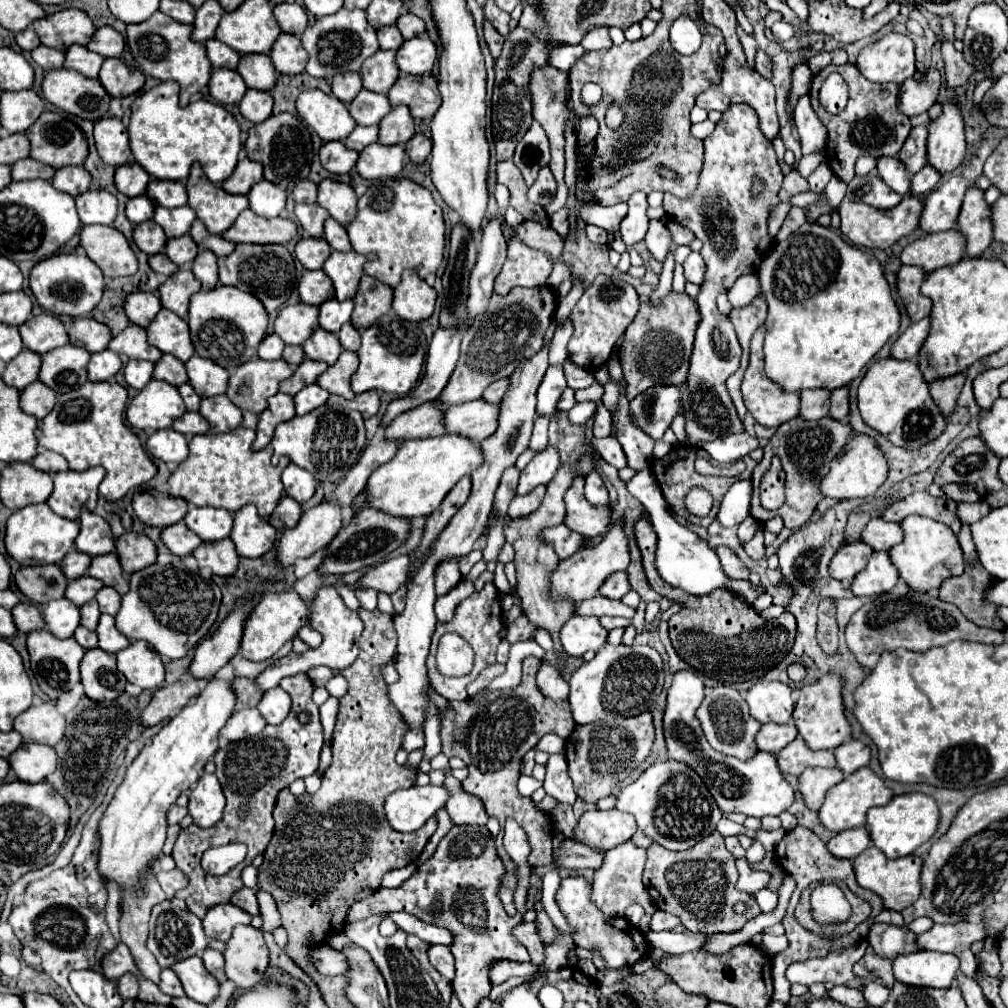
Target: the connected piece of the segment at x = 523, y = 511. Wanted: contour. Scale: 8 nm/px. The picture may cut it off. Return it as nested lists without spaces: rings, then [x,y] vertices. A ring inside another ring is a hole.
[[[541,485],[541,487],[533,489],[529,495],[517,495],[517,497],[513,497],[513,501],[511,501],[509,509],[507,509],[507,515],[511,519],[527,517],[529,513],[533,513],[533,511],[539,509],[539,505],[543,501],[543,495],[545,495],[545,487]]]

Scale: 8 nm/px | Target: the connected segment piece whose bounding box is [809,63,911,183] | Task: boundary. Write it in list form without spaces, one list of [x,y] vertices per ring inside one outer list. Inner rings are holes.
[[[845,63],[845,65],[829,65],[825,67],[823,71],[819,71],[815,77],[813,77],[813,83],[811,83],[811,91],[809,91],[809,97],[811,97],[811,105],[813,109],[817,111],[819,119],[823,121],[823,125],[829,129],[829,139],[827,139],[827,161],[829,161],[829,167],[833,169],[833,173],[837,177],[841,177],[845,183],[849,183],[853,179],[853,167],[855,167],[855,161],[861,157],[861,155],[867,155],[871,153],[873,157],[881,157],[881,155],[897,155],[899,149],[903,147],[909,131],[911,131],[911,123],[909,123],[909,117],[905,117],[899,107],[897,107],[897,101],[899,101],[899,87],[895,83],[889,83],[887,87],[883,85],[873,85],[871,81],[867,81],[859,69],[851,63]],[[837,71],[847,87],[849,87],[849,101],[847,101],[847,107],[837,113],[837,115],[831,115],[827,113],[821,103],[819,103],[819,89],[821,89],[821,83],[827,79],[829,73]]]

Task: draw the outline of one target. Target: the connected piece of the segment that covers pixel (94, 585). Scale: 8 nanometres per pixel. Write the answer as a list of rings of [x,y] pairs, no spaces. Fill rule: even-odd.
[[[83,575],[83,577],[79,577],[79,579],[69,581],[67,591],[65,591],[65,597],[67,597],[69,601],[73,601],[77,607],[81,607],[81,605],[85,605],[87,601],[91,601],[101,587],[103,587],[103,585],[101,585],[99,579],[93,579],[93,577],[89,577],[89,575]]]

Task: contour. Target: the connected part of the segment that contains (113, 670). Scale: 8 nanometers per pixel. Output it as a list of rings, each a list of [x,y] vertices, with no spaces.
[[[89,649],[81,659],[81,683],[93,701],[111,701],[125,691],[127,679],[115,665],[115,655],[103,649]]]

